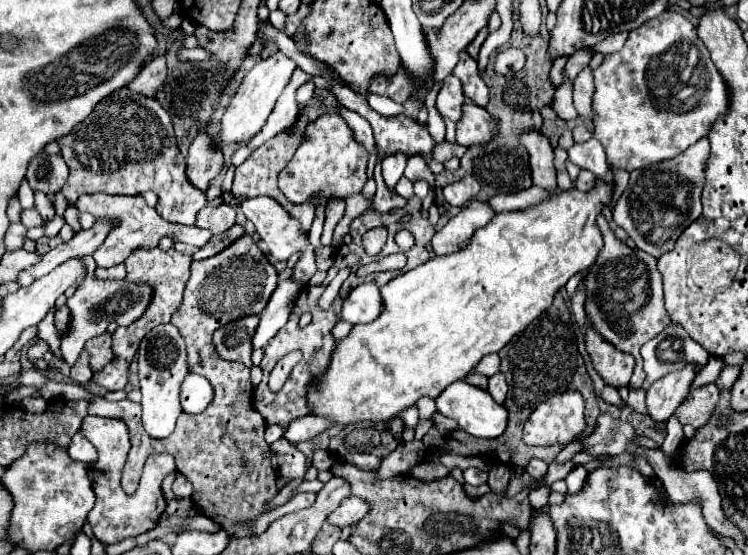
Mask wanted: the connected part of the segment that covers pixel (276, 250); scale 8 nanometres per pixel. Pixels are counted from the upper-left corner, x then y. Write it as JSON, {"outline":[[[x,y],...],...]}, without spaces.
{"outline":[[[259,196],[259,198],[247,198],[241,202],[241,210],[245,212],[245,216],[255,224],[257,228],[257,234],[261,236],[261,240],[267,244],[269,248],[269,254],[275,258],[275,260],[287,260],[291,254],[295,254],[297,250],[303,253],[303,260],[298,260],[292,278],[295,278],[297,282],[307,284],[313,274],[317,271],[314,248],[308,240],[306,232],[301,230],[299,222],[289,218],[289,214],[269,196]]]}

